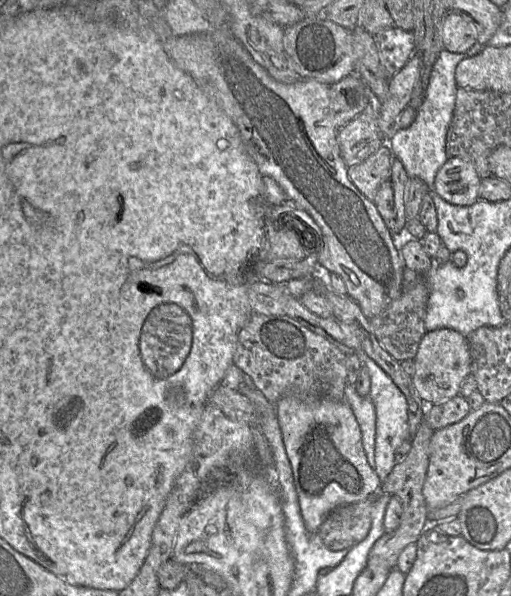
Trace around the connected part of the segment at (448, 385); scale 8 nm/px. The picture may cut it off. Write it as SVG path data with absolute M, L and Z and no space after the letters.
M451 328L426 331L413 361L413 385L419 397L429 405L440 404L460 395L463 380L471 374L471 355L467 337Z

